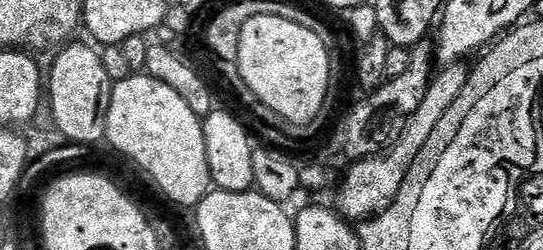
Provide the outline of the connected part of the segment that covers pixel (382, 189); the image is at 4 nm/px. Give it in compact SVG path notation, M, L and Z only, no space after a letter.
M456 62L439 70L443 72L436 71L432 75L430 86L425 90L425 98L421 98L421 106L417 106L414 114L407 118L405 130L401 130L401 138L397 138L395 145L387 149L384 155L354 161L350 165L352 168L344 176L342 174L337 188L337 211L340 216L351 222L362 222L382 216L385 210L389 210L389 206L393 206L401 190L401 182L405 182L405 174L409 174L409 166L413 166L417 154L421 154L421 146L429 142L429 134L433 134L437 122L441 122L445 110L449 110L449 106L457 102L457 94L461 94L469 75L468 65L465 65L466 63Z

